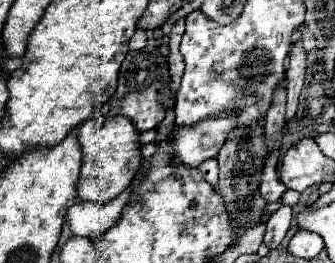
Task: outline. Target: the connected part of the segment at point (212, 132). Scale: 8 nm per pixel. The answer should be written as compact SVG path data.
M224 108L218 114L198 122L194 128L180 128L174 132L174 160L188 168L200 166L204 160L216 158L228 134L236 128L236 110Z

